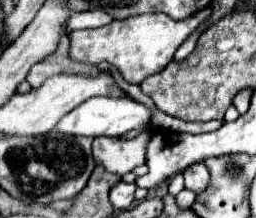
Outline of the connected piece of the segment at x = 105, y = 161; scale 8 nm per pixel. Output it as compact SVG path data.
M95 138L93 158L107 172L125 176L133 168L145 164L145 148L149 138Z

